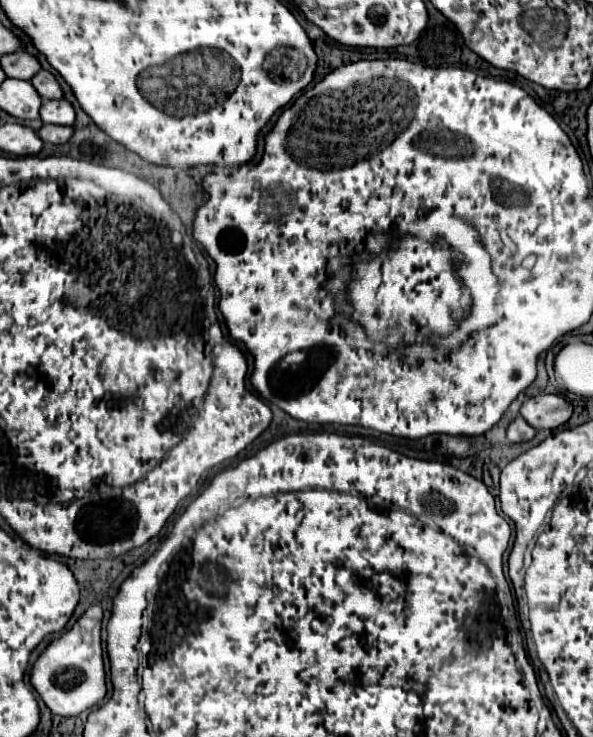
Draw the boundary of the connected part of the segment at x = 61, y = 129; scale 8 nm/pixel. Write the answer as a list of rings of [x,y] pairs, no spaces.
[[[44,124],[38,130],[38,136],[44,142],[52,142],[52,144],[64,144],[72,138],[74,134],[74,126],[58,126],[58,124]]]

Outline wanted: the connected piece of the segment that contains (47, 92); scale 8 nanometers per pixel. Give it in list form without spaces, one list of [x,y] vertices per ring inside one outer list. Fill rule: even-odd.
[[[40,70],[30,82],[34,84],[34,88],[38,90],[38,94],[40,94],[42,98],[48,98],[48,100],[54,100],[54,98],[56,98],[56,100],[58,100],[58,98],[64,96],[60,82],[58,82],[56,76],[54,76],[52,72],[48,72],[48,70]]]

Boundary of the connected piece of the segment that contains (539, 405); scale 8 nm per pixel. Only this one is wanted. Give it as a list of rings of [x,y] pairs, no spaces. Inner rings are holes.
[[[540,394],[524,402],[524,406],[520,408],[520,414],[528,424],[532,424],[538,430],[542,428],[554,430],[564,426],[570,420],[572,404],[556,394]]]

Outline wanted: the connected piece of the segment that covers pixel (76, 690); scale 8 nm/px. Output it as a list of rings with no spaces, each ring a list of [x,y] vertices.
[[[100,604],[90,606],[72,630],[50,642],[50,646],[40,654],[32,668],[30,682],[34,690],[56,716],[78,716],[84,710],[100,704],[106,696],[106,674],[100,646],[102,614],[104,610]]]

